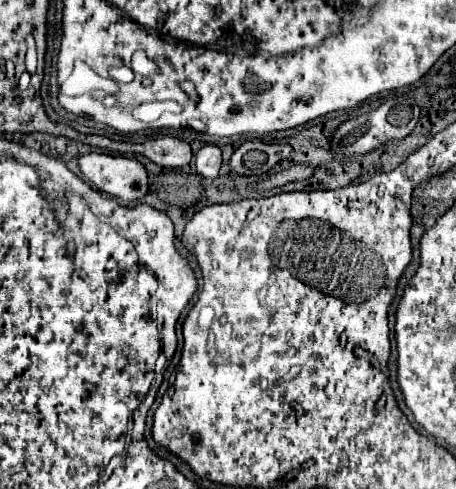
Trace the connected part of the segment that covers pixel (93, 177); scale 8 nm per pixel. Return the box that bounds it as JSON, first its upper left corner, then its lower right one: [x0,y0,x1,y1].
[78,154,148,200]

